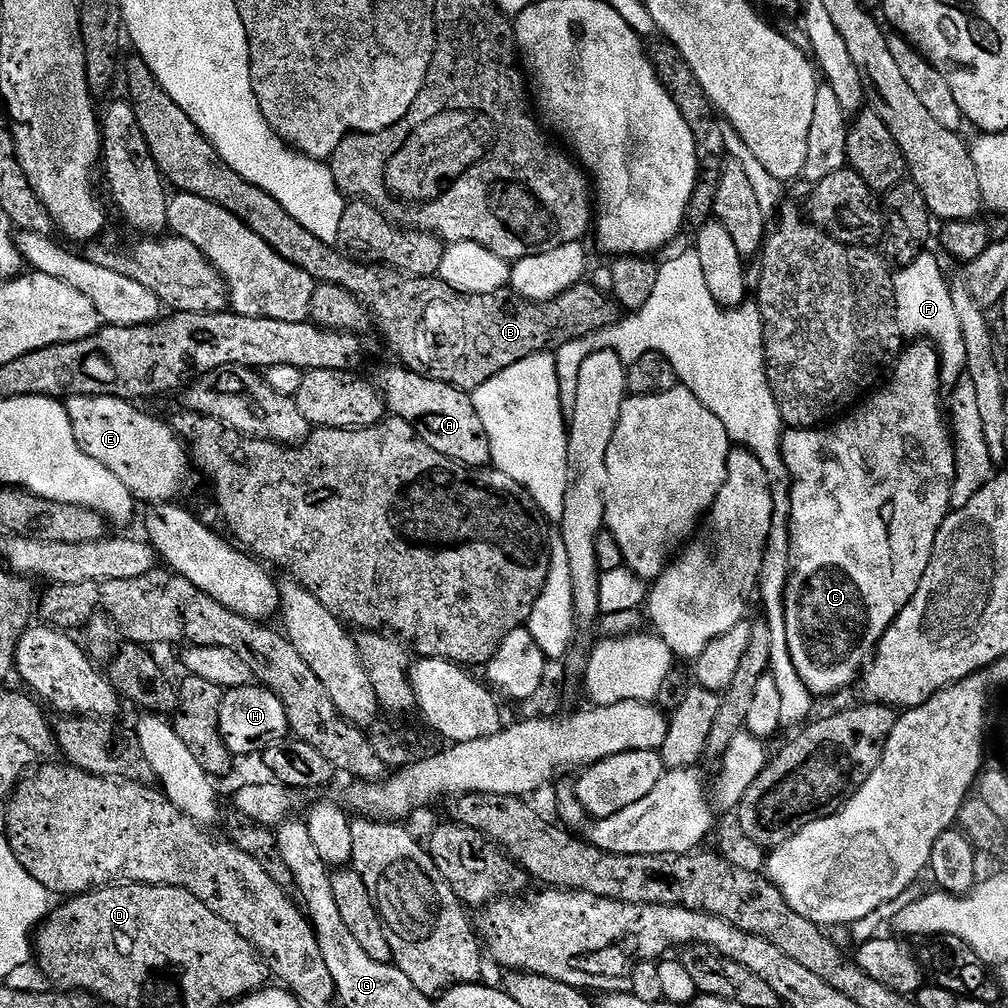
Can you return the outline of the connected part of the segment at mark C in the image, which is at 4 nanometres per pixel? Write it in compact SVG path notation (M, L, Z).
M912 342L901 352L900 359L896 361L894 371L887 383L879 390L873 391L863 403L853 407L843 418L827 426L797 428L783 433L780 449L788 471L792 503L792 509L788 515L792 572L788 576L788 589L784 595L786 642L790 650L790 658L794 658L794 670L798 670L798 678L806 682L813 697L828 696L831 692L840 692L843 688L850 687L855 680L857 683L858 677L871 661L876 645L880 643L886 630L894 622L894 618L898 618L898 614L908 605L910 598L914 598L918 590L918 582L922 582L922 574L926 574L926 566L932 560L936 535L952 508L952 483L956 477L956 446L952 439L949 421L946 419L945 409L944 412L940 409L940 398L942 398L940 356L931 343Z

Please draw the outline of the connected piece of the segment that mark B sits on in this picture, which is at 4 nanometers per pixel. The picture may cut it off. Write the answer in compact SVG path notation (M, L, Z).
M205 133L197 136L175 136L172 140L172 173L166 178L177 193L194 194L222 206L222 210L234 214L248 229L258 234L267 245L294 266L306 271L317 283L342 286L354 294L368 309L373 325L377 326L387 346L396 354L403 367L424 378L434 378L456 389L471 392L489 381L494 374L508 369L522 358L530 358L539 352L555 353L556 350L574 339L585 338L621 320L622 309L609 293L598 290L590 282L581 282L558 294L552 300L523 300L510 288L500 289L490 294L462 294L454 290L439 276L407 276L387 264L367 262L341 252L335 245L315 238L297 219L286 213L276 198L254 186L238 175L214 150L211 139Z

